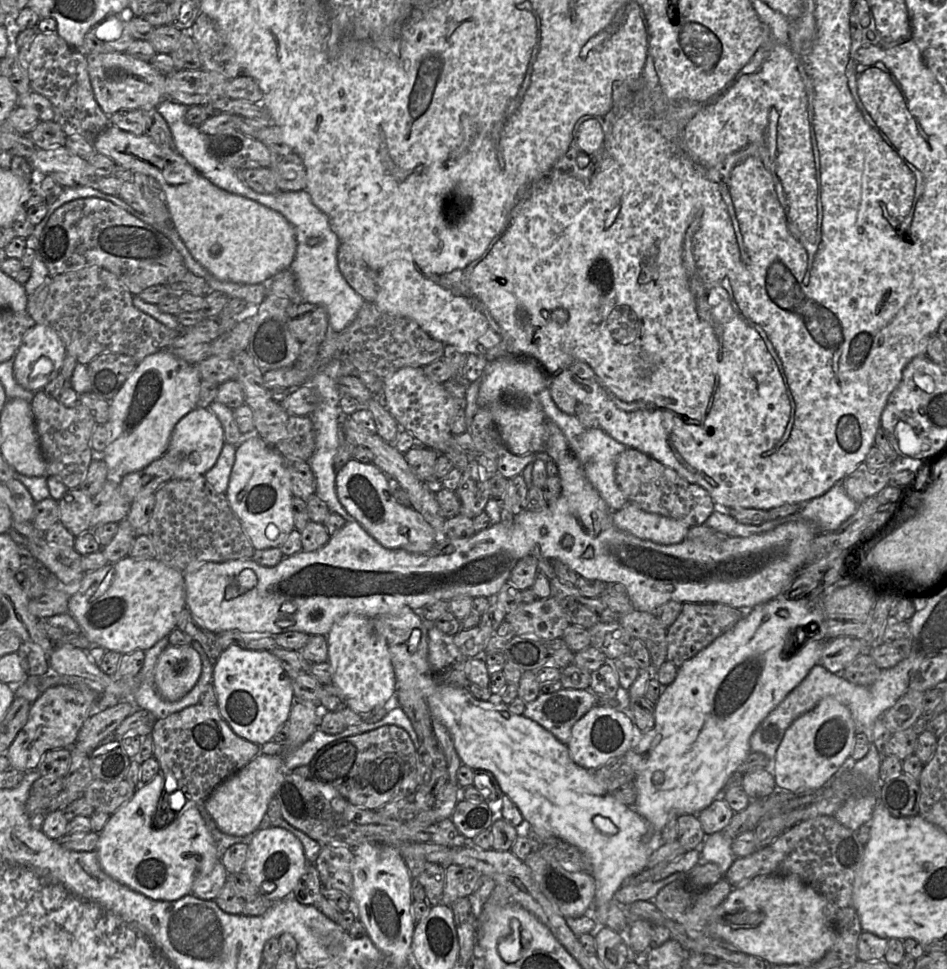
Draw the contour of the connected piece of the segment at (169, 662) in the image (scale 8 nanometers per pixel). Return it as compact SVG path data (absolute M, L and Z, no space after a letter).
M168 645L156 663L156 690L166 701L178 701L194 688L201 673L202 661L192 645Z

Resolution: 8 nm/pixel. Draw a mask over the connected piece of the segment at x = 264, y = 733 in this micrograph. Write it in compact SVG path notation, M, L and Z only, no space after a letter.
M230 645L223 650L214 665L213 686L217 694L217 706L222 718L239 737L258 746L273 740L279 727L288 721L295 702L291 679L279 660L267 650L250 650Z

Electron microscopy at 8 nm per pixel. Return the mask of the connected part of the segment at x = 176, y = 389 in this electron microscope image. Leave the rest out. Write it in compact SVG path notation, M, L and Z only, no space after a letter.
M161 350L145 357L111 400L110 418L103 424L109 432L108 443L103 452L92 449L92 459L104 460L112 474L123 477L128 473L144 469L163 456L176 423L197 407L201 380L196 364L189 364L168 350Z

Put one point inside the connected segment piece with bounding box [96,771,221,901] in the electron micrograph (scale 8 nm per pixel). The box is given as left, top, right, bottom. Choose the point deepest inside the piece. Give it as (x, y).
(162, 865)

